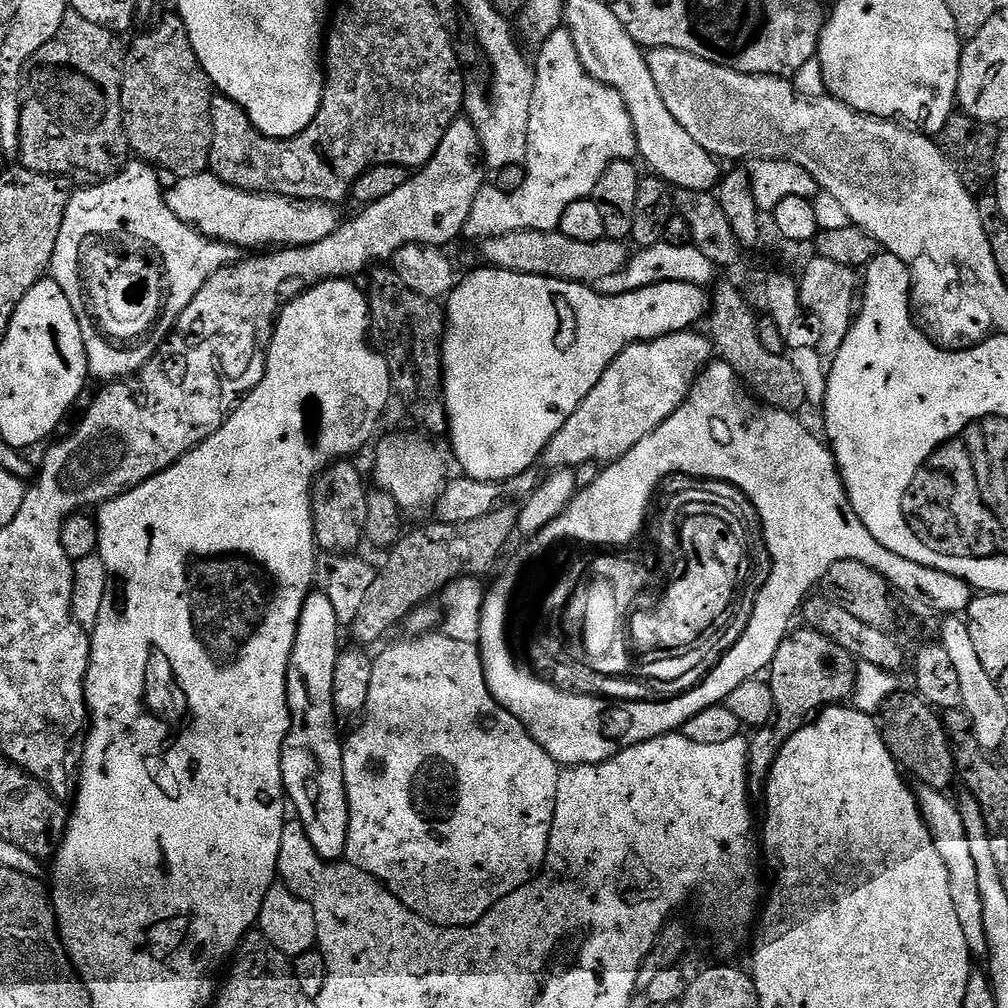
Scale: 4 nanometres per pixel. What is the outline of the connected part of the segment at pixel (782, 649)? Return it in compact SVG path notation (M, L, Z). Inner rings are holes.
M798 628L789 631L784 637L766 676L768 685L772 687L772 694L776 697L774 719L763 728L755 729L748 740L748 791L756 798L763 797L776 755L782 750L784 743L799 728L804 727L809 718L815 717L829 706L847 701L856 686L856 657L838 646L838 642L818 634L812 628Z

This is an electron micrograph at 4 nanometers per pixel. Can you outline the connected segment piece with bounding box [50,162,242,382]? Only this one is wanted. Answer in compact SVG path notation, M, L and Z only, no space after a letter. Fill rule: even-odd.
M129 162L115 176L109 176L107 180L85 187L88 188L85 192L73 191L68 198L66 218L62 218L62 230L58 230L50 278L58 282L58 286L62 286L66 298L70 298L70 306L74 306L74 314L78 317L78 326L82 330L82 342L86 346L88 375L104 380L100 382L115 382L139 372L156 352L152 348L142 348L140 352L115 352L96 336L88 320L83 320L76 275L76 245L79 244L81 235L128 230L132 236L143 238L155 249L166 273L166 295L169 298L166 315L162 322L157 323L160 327L160 336L164 340L171 336L177 318L183 314L186 306L190 306L194 294L202 290L206 281L218 269L235 264L242 256L241 249L233 244L222 244L219 240L212 240L209 236L201 234L197 228L182 222L182 218L178 218L178 214L170 210L166 192L159 186L156 171L157 169L147 162Z

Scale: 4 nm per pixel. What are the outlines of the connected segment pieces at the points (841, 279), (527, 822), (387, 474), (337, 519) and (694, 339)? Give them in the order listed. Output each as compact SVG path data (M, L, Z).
M812 258L805 266L804 273L799 274L798 283L801 309L805 313L813 312L820 323L818 351L824 358L831 358L840 349L842 342L846 342L846 334L852 328L854 309L858 304L857 273L838 262Z
M433 630L427 634L416 634L412 640L400 640L397 644L392 644L379 657L373 659L374 674L370 678L370 698L366 715L363 717L364 725L353 734L352 737L343 741L344 745L344 781L346 782L346 794L348 795L348 805L350 806L350 830L348 831L348 841L346 842L346 860L353 864L358 870L373 876L379 884L383 884L395 896L402 901L414 914L426 918L432 924L441 924L443 928L468 928L471 924L477 924L489 910L502 898L506 898L514 890L518 890L524 884L528 884L544 867L544 861L548 859L548 843L550 842L550 830L554 822L554 810L556 809L556 799L558 798L558 782L562 771L561 765L556 763L546 750L526 730L526 726L514 714L507 712L499 702L492 697L492 692L488 689L486 674L484 673L484 659L480 656L480 649L470 642L458 642L455 638L445 636L443 631Z
M392 432L389 436L382 436L376 448L375 487L389 492L405 513L420 512L428 503L429 507L443 492L446 483L444 460L436 453L432 445L435 443L423 435L415 436L412 432Z
M347 459L336 461L328 465L323 472L317 475L312 485L312 521L316 531L317 545L325 553L355 553L356 547L364 540L364 527L366 526L366 506L368 505L369 489L364 488L364 480L360 477L358 469Z
M689 330L675 332L657 340L641 340L618 354L616 361L602 374L598 386L594 386L594 390L586 394L578 410L570 414L566 426L562 426L558 434L554 434L554 438L544 450L543 463L548 463L547 467L552 470L576 469L584 462L596 462L604 466L622 459L627 452L634 450L634 446L638 446L638 442L642 442L642 438L658 430L658 426L662 426L662 422L666 422L670 414L674 414L684 405L692 383L713 359L714 345L711 339L707 335L699 336L698 333L699 331Z

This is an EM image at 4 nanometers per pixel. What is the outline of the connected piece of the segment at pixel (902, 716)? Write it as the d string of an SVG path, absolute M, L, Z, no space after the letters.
M897 692L885 704L880 725L884 741L891 754L897 760L897 763L907 772L911 772L920 780L920 784L927 788L934 788L940 791L947 791L948 786L956 780L958 771L956 762L953 759L951 744L948 735L945 732L943 719L941 715L916 692L903 694Z

